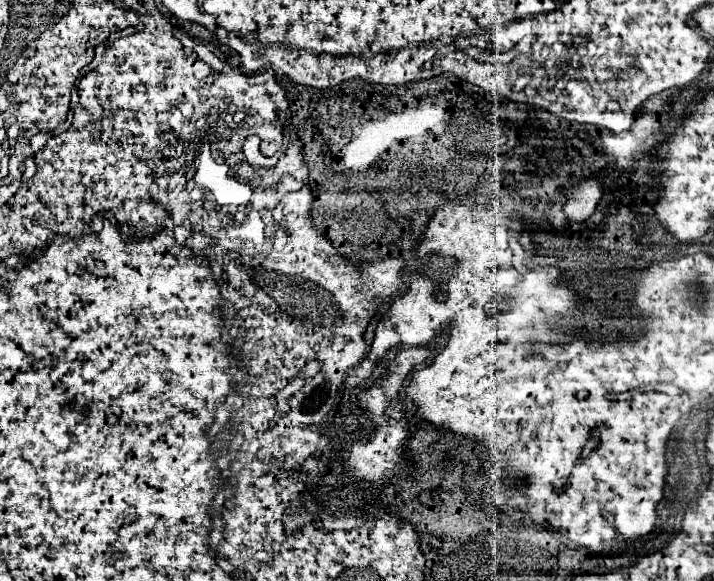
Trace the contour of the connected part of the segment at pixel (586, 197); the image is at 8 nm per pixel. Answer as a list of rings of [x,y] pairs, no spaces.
[[[584,180],[570,196],[564,206],[564,212],[570,222],[584,222],[594,212],[598,200],[602,196],[600,184],[596,180]]]

